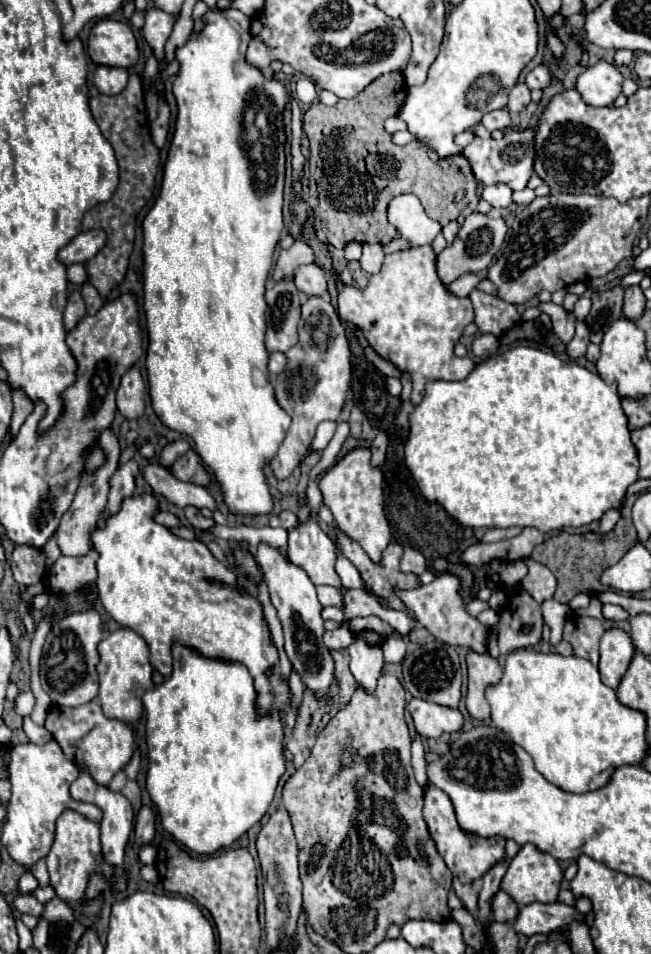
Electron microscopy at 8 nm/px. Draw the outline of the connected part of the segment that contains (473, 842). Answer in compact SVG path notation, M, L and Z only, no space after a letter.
M428 786L428 792L424 796L424 820L428 824L430 836L436 842L436 848L438 848L440 856L444 858L446 866L452 870L452 874L462 884L472 884L474 880L482 878L492 866L496 866L506 856L506 852L504 852L504 842L506 840L502 840L502 838L486 838L484 840L484 838L468 836L466 832L462 832L458 822L456 822L452 802L438 788Z

